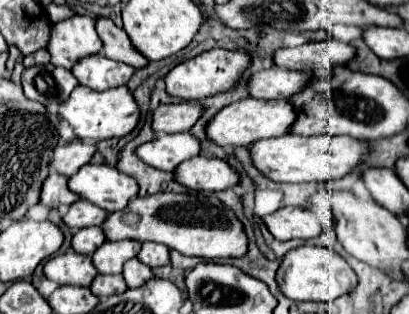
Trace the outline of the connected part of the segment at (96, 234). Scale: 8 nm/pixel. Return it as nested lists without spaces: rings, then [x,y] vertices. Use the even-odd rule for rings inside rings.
[[[102,227],[78,229],[72,237],[72,249],[82,255],[92,255],[104,241],[106,241],[106,237],[104,237]]]

